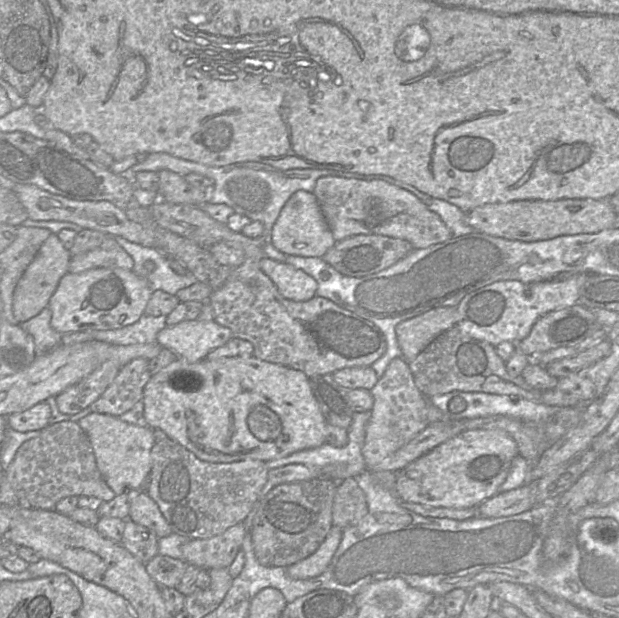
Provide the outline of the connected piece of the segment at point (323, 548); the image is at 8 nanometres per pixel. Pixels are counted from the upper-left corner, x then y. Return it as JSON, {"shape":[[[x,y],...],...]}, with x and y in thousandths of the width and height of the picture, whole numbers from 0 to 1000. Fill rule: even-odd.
{"shape":[[[536,851],[525,874],[506,896],[462,917],[465,932],[475,939],[493,939],[519,930],[548,885],[553,862],[554,856]]]}

